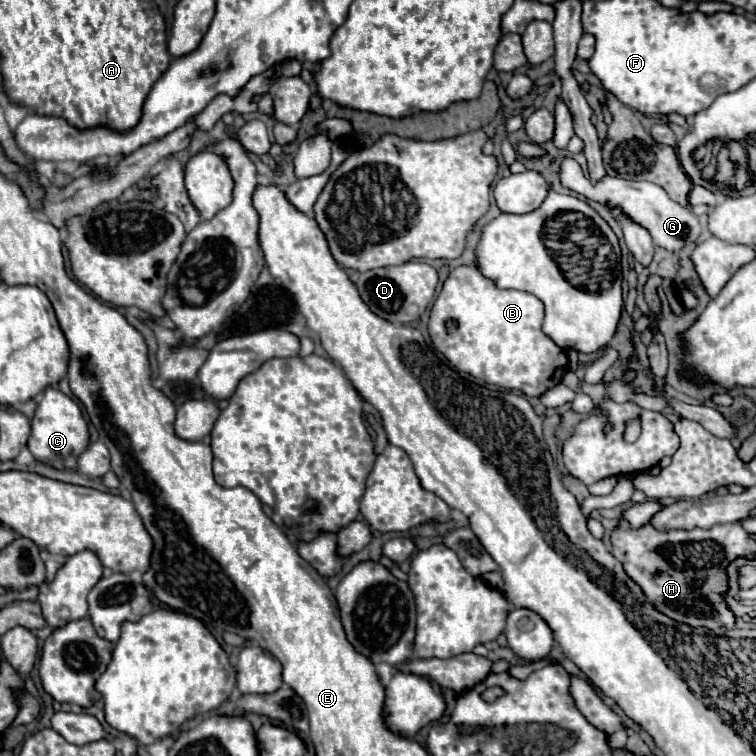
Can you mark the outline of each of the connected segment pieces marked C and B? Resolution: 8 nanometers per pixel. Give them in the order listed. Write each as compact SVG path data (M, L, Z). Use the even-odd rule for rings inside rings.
M48 386L42 392L32 418L32 434L28 440L28 448L32 456L54 468L62 468L62 466L74 468L76 456L80 456L80 452L84 452L88 444L90 444L88 424L82 418L82 410L78 408L78 404L72 398L68 398L64 392Z
M458 266L446 278L442 292L438 294L432 312L428 332L436 351L444 354L449 364L458 372L472 374L488 384L504 386L508 390L520 390L526 396L542 396L546 390L560 384L566 368L568 358L562 348L558 348L544 332L542 332L542 318L544 318L544 304L520 290L502 290L492 284L476 266Z

